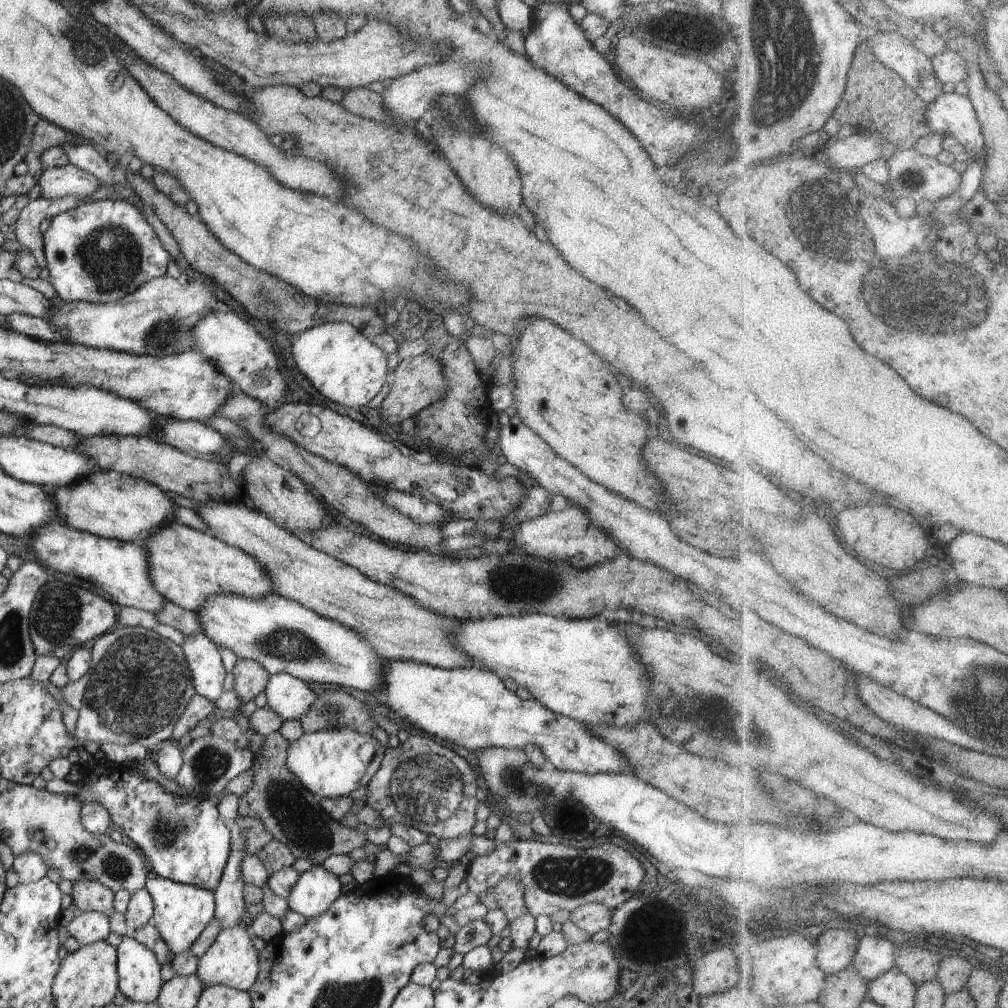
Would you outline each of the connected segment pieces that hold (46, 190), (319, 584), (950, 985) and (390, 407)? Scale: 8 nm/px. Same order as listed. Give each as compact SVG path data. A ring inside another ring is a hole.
M70 163L43 169L39 184L42 190L41 196L46 198L73 196L78 200L90 198L101 186L101 182L93 174L76 168Z
M208 502L208 504L197 504L194 512L200 516L206 524L208 534L223 540L228 546L240 548L252 558L260 562L264 572L273 581L275 594L280 597L295 601L306 609L312 610L320 616L337 621L339 624L356 630L381 655L388 661L411 661L439 667L440 669L456 669L457 667L473 668L478 667L467 653L457 649L452 641L449 641L449 632L456 631L459 621L449 618L424 606L421 606L414 598L408 597L397 589L382 585L380 582L373 582L360 570L340 562L328 556L325 552L316 550L307 538L302 538L272 522L254 508L250 508L242 502Z
M964 956L946 957L938 974L946 994L954 994L968 987L976 966Z
M416 355L404 358L398 363L390 377L391 390L377 411L380 418L388 420L390 424L400 424L406 418L416 417L420 410L424 410L426 406L442 400L442 396L448 392L444 370L434 356Z

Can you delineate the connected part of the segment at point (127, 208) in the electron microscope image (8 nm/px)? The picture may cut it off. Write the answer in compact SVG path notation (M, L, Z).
M124 200L82 202L76 208L57 214L43 233L42 248L50 273L48 281L56 290L58 300L63 302L116 302L136 288L139 289L145 282L150 282L150 279L164 276L167 263L172 259L147 218Z

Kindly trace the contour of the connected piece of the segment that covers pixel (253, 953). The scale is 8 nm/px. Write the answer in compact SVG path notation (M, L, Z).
M237 925L223 929L216 941L199 958L196 975L205 985L225 985L232 989L247 992L256 983L259 974L260 954L255 948L255 936L248 925Z

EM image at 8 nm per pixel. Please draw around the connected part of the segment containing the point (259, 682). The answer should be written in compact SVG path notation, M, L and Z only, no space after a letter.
M239 658L231 673L235 678L233 690L242 703L254 701L266 689L270 676L258 662L242 658Z

